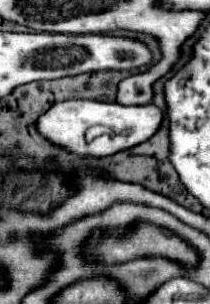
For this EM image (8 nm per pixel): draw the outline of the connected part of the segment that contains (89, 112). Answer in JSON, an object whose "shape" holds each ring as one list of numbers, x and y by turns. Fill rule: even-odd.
{"shape":[[66,100,66,102,58,102,54,104,48,112,44,112,38,122,36,122,36,130,42,138,46,138,50,144,76,154,76,156,92,156,92,158,104,158,104,156,112,156,118,154,122,150,128,150,132,146,138,146,142,142,146,142,160,126,162,122,162,112,152,106,120,106,116,102,96,102,96,100],[90,126,108,126,114,132,114,138,108,136,100,136,96,140,92,140,92,144,84,142,84,132]]}

